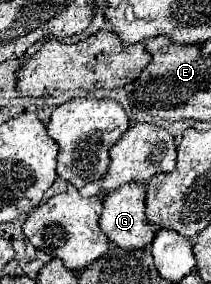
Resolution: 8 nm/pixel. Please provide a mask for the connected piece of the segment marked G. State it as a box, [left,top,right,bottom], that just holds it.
[101,183,157,249]

